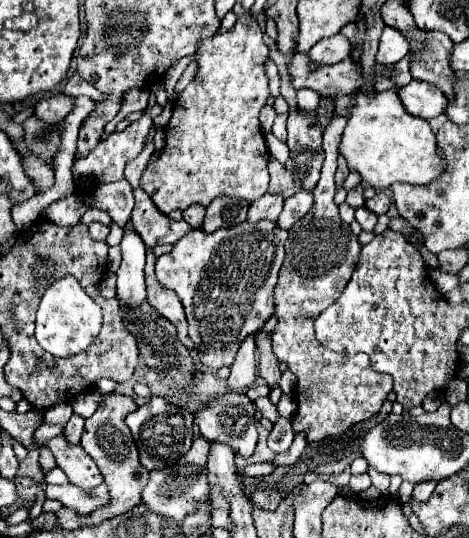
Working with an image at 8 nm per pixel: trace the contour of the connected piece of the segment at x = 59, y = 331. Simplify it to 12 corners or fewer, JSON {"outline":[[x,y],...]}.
{"outline":[[39,306],[35,338],[67,358],[101,330],[99,306]]}

